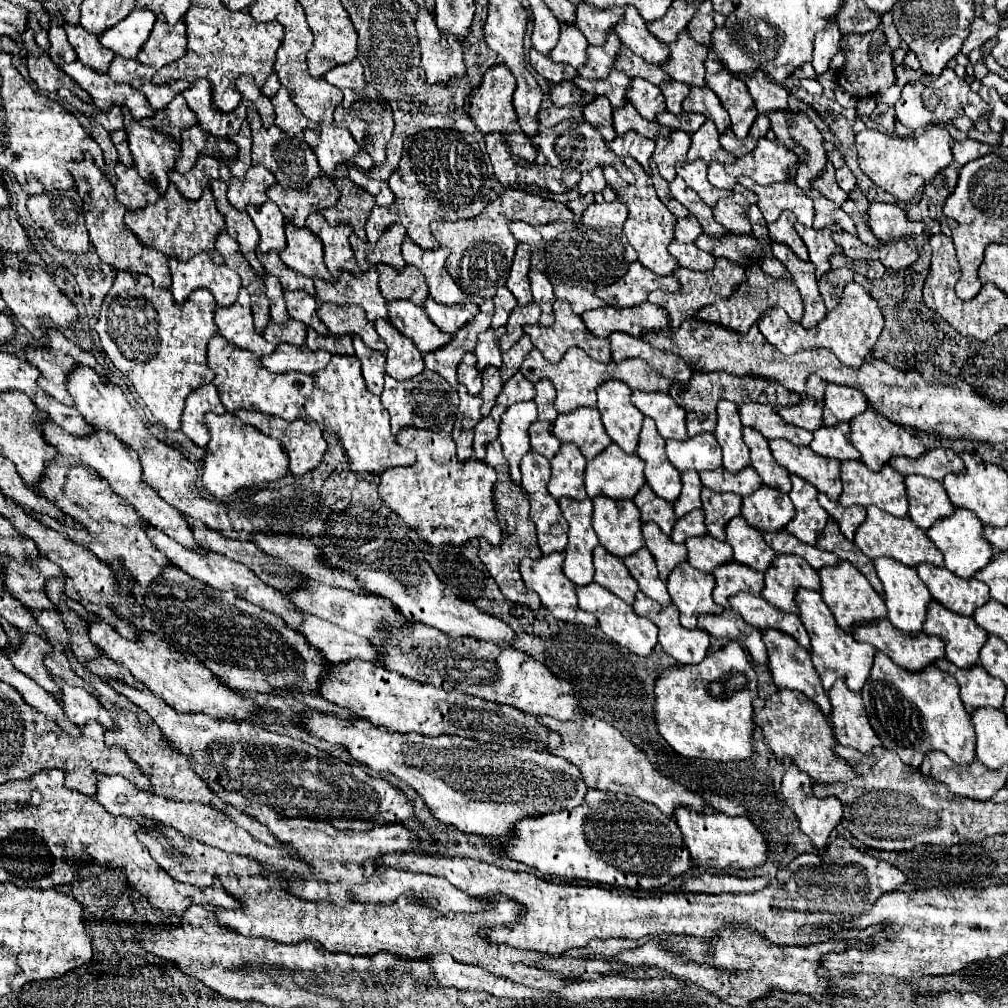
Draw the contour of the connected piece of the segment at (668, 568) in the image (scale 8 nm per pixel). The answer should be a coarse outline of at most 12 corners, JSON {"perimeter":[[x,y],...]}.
{"perimeter":[[643,523],[647,549],[661,581],[683,561],[687,547],[677,545],[655,523]]}

